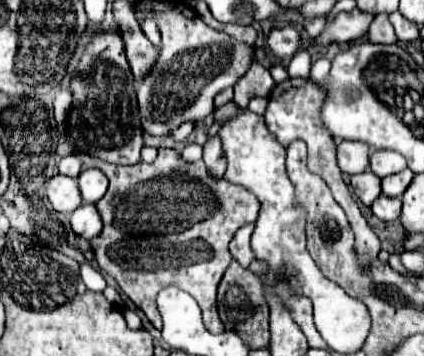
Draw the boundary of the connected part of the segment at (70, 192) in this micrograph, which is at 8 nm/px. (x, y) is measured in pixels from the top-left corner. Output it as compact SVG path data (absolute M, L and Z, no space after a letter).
M56 175L46 183L46 195L58 213L72 213L82 205L78 181L66 175Z

